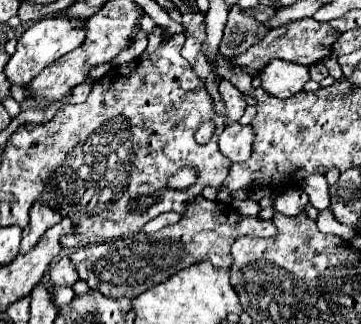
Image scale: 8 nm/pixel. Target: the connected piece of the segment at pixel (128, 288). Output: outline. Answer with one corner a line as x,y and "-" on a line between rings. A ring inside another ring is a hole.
203,196
187,208
181,220
173,226
165,226
155,234
139,232
133,238
121,238
105,242
101,246
77,248
69,260
77,264
79,280
87,282
89,288
105,294
107,298
135,298
155,284
165,282
169,276
177,274
185,266
209,260
219,270
231,268
231,244
245,234
253,236
275,236
277,230
269,220
247,218
237,208
225,202
211,202

